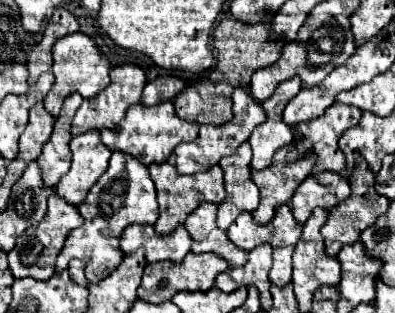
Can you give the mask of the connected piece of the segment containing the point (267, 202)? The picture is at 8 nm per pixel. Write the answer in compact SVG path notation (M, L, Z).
M296 141L284 145L284 149L280 149L274 155L274 161L270 167L254 171L252 179L260 189L260 205L254 211L254 221L264 225L274 217L274 207L288 203L292 193L296 191L296 187L304 181L304 177L308 177L316 165L316 161L312 161L312 157L300 157L300 161L288 161L288 149L292 149L292 145L296 145Z

